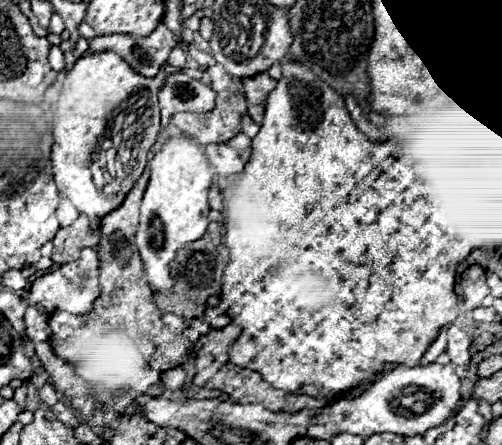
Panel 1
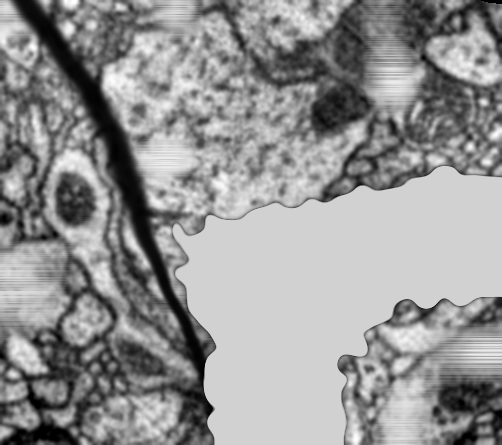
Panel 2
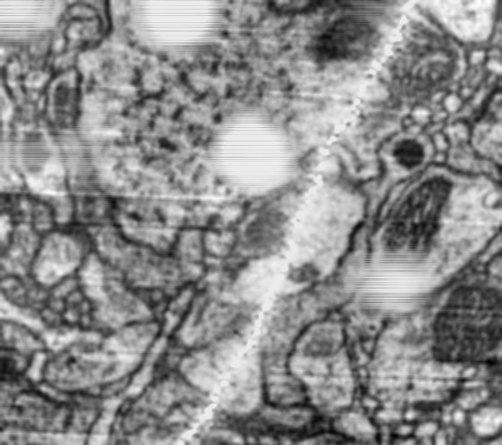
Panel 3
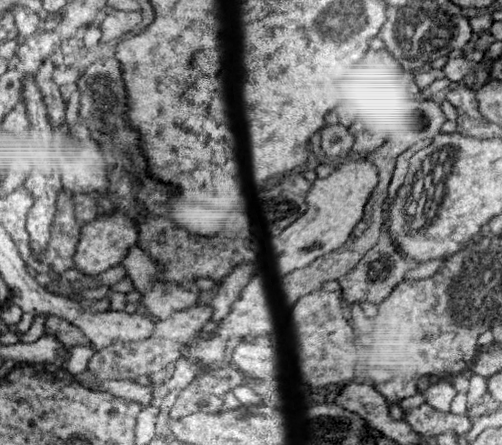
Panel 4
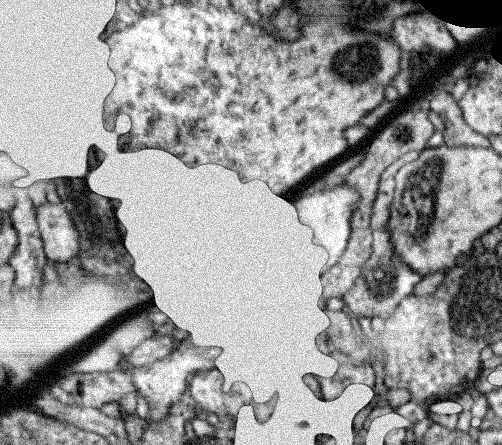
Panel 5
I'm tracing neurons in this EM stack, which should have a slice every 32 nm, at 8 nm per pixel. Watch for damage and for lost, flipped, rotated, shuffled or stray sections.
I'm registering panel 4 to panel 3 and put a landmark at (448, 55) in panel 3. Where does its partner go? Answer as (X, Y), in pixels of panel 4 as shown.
(449, 23)

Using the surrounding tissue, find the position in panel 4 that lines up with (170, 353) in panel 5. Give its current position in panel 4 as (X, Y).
(212, 320)

